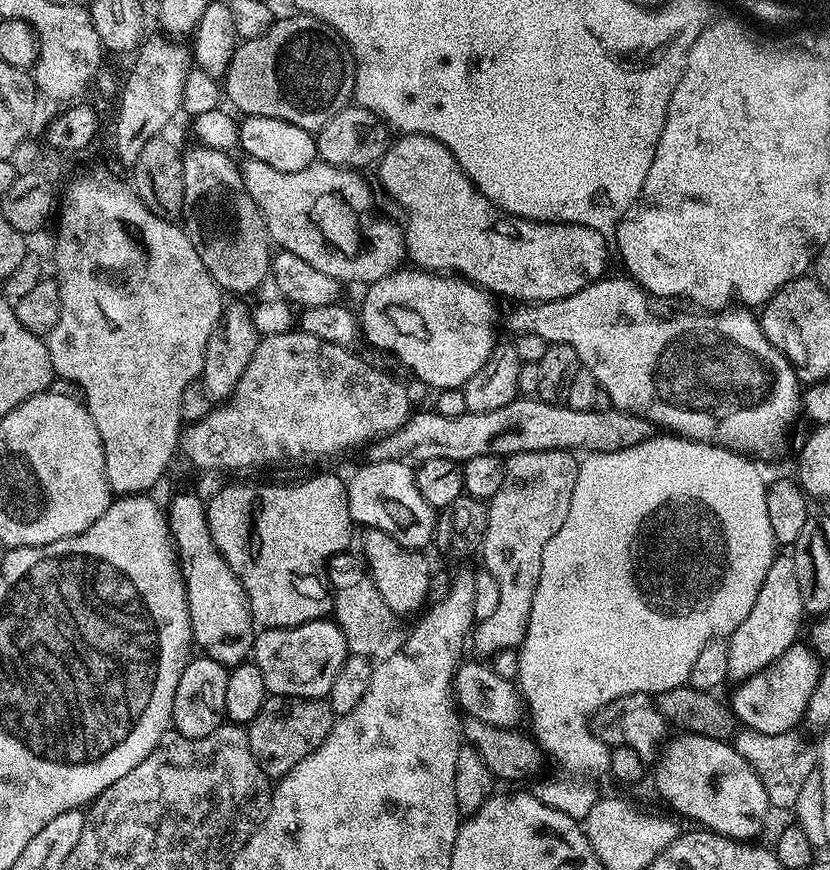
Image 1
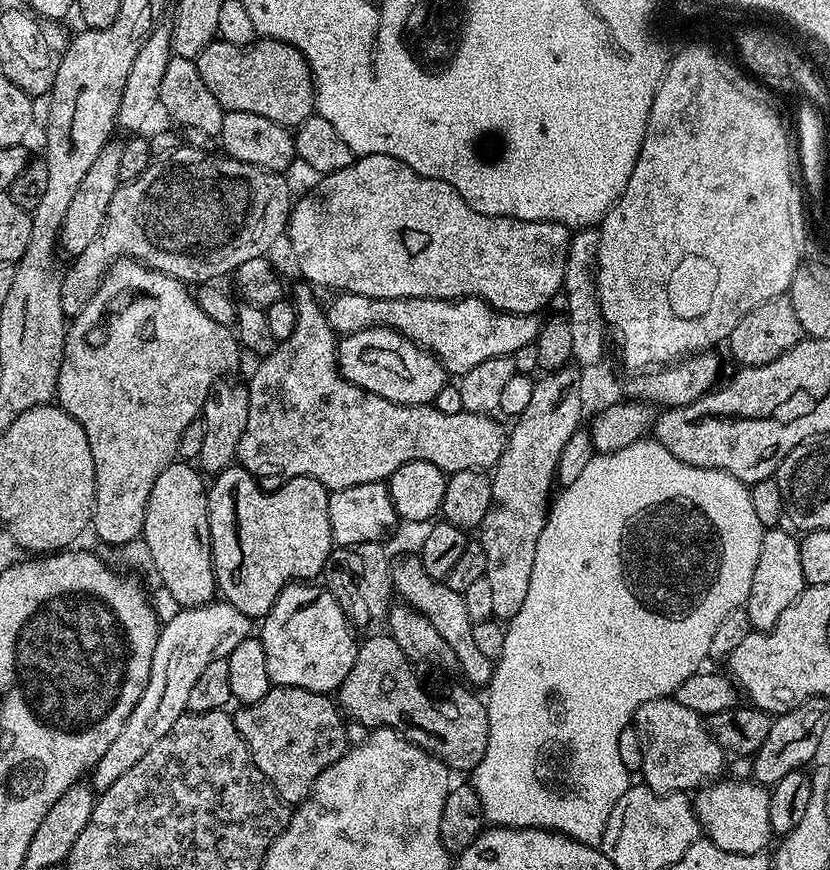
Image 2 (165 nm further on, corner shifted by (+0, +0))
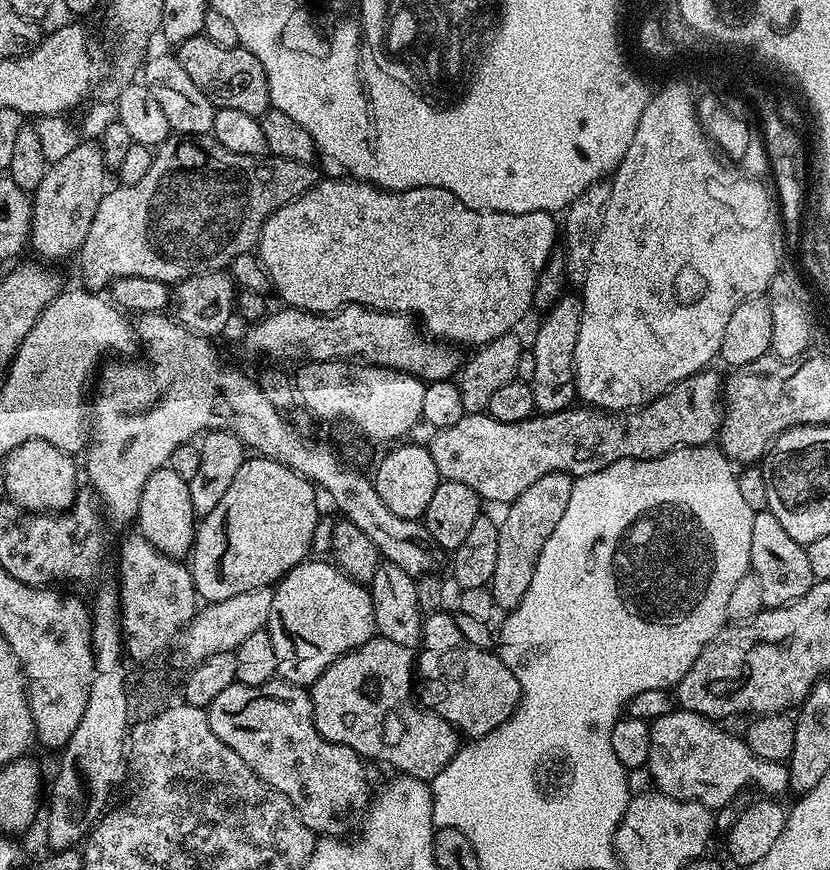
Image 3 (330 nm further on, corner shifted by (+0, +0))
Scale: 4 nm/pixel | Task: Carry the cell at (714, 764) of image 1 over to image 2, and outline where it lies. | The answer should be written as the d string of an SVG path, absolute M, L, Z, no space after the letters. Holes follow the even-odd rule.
M721 778L697 791L694 796L696 816L700 819L703 835L714 842L714 846L722 846L722 850L730 850L734 854L754 854L767 849L768 839L774 833L770 826L769 789L751 779Z

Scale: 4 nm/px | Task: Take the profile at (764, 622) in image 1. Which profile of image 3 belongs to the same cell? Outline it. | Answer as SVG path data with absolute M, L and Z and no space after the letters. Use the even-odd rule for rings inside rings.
M770 511L753 515L750 526L750 571L758 574L758 583L762 585L762 602L765 608L781 608L806 594L813 586L810 574L810 562L806 559L805 545L794 542L790 534L778 523L778 518Z

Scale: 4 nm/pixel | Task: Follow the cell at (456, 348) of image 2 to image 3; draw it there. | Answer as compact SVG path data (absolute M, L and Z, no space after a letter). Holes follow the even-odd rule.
M345 304L336 312L303 312L301 308L281 307L281 312L271 314L251 325L244 336L244 348L256 356L269 356L269 361L300 360L347 360L349 362L367 362L380 368L395 368L417 376L420 380L450 380L459 373L462 367L461 349L448 342L437 342L422 331L421 325L413 317L403 312L382 312L378 308L368 308L365 304Z

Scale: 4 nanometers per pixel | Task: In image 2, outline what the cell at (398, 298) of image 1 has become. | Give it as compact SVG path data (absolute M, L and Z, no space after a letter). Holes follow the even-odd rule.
M367 328L338 344L340 372L350 383L395 404L432 404L446 383L444 367L427 348L407 340L395 328Z

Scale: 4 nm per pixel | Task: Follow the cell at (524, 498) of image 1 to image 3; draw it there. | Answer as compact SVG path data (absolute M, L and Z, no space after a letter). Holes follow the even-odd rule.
M565 294L553 308L543 313L544 321L537 326L536 337L530 344L530 351L534 354L534 378L530 383L536 412L540 414L561 412L564 408L571 408L577 399L572 355L574 346L578 342L582 300L579 295L572 295Z

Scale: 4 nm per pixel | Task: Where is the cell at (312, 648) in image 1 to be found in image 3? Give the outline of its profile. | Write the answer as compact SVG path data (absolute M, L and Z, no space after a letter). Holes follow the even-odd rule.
M309 558L294 566L272 594L266 630L278 657L277 677L288 684L311 686L338 657L353 652L376 632L371 591L325 560Z

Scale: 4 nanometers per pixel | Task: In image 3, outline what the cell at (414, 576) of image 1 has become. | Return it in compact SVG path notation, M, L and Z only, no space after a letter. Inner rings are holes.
M448 610L425 615L423 622L420 657L414 660L415 671L416 668L420 671L418 696L423 707L437 712L464 738L479 738L502 726L520 705L518 678L510 674L510 666L506 666L495 651L466 642L456 616Z

